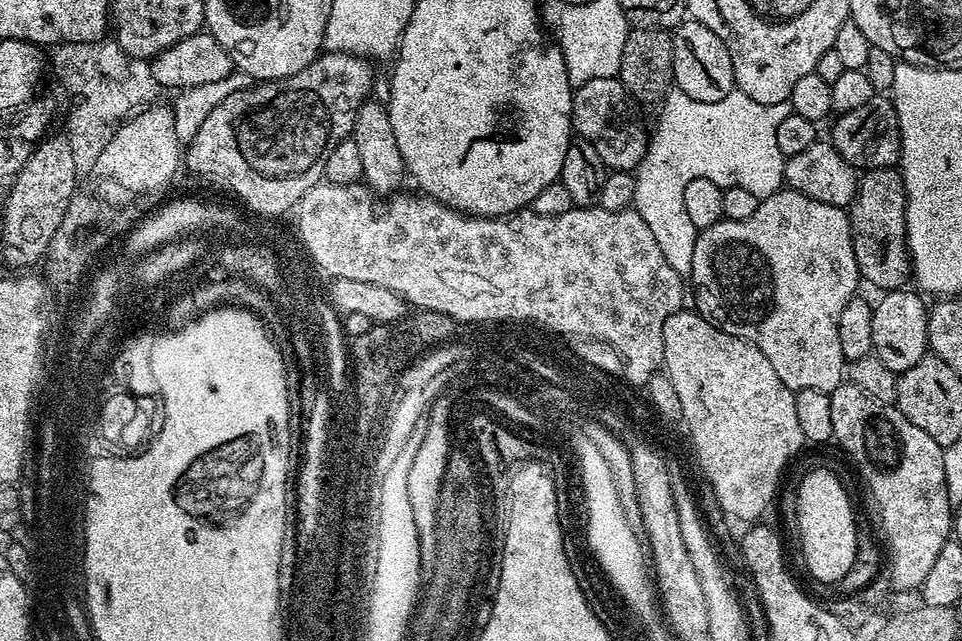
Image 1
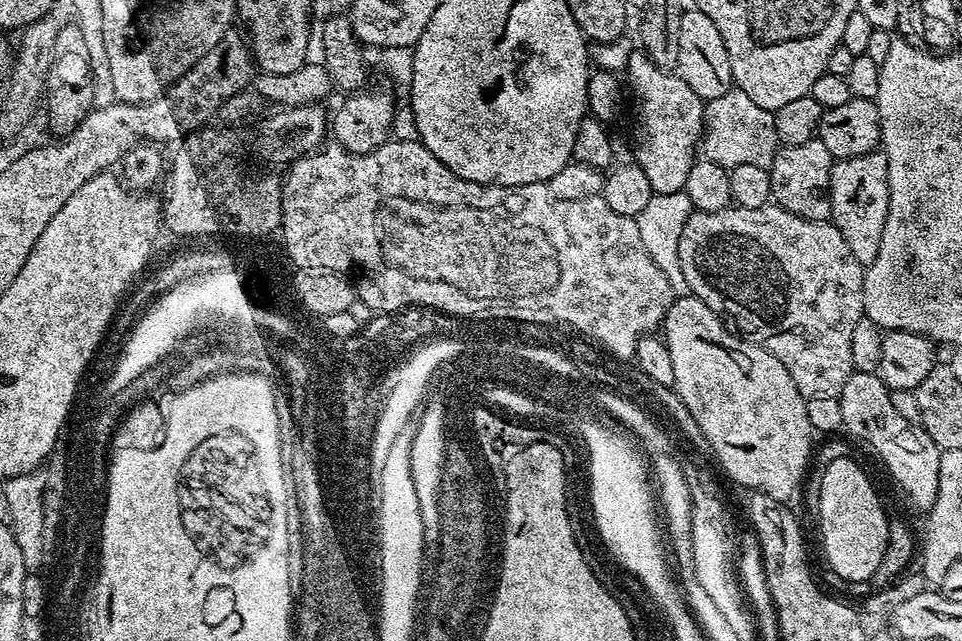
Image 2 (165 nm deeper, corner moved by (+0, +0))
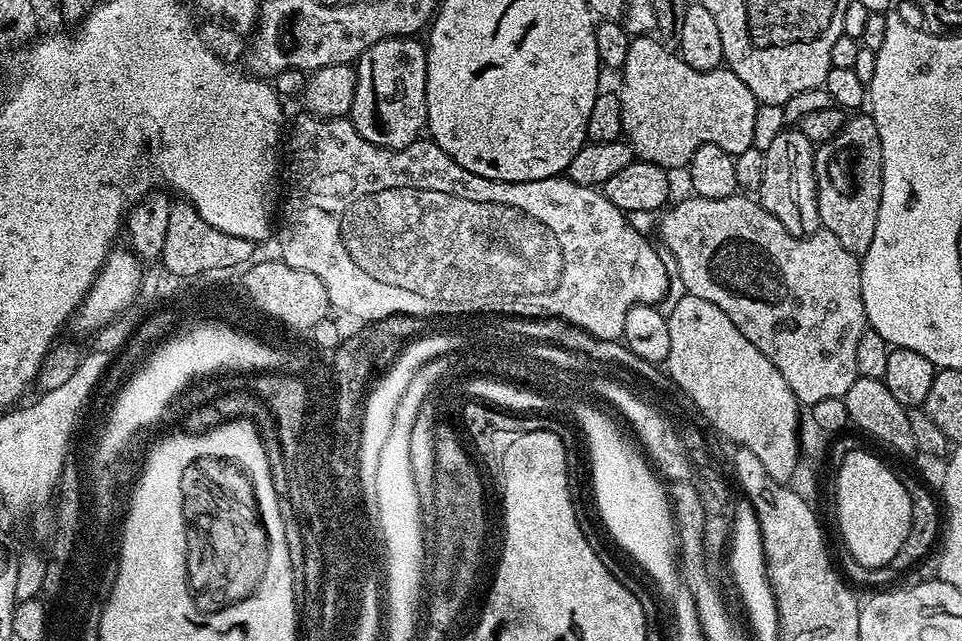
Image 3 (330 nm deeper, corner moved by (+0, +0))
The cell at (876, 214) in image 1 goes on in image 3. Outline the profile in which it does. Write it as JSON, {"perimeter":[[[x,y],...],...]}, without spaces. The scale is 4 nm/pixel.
{"perimeter":[[[871,115],[853,116],[856,116],[853,120],[852,117],[845,119],[842,130],[838,130],[834,138],[815,149],[814,170],[821,229],[834,234],[834,238],[838,238],[838,242],[842,242],[850,254],[863,258],[866,250],[870,250],[870,242],[874,242],[874,226],[878,226],[878,206],[882,202],[882,146],[878,138],[878,126]]]}

